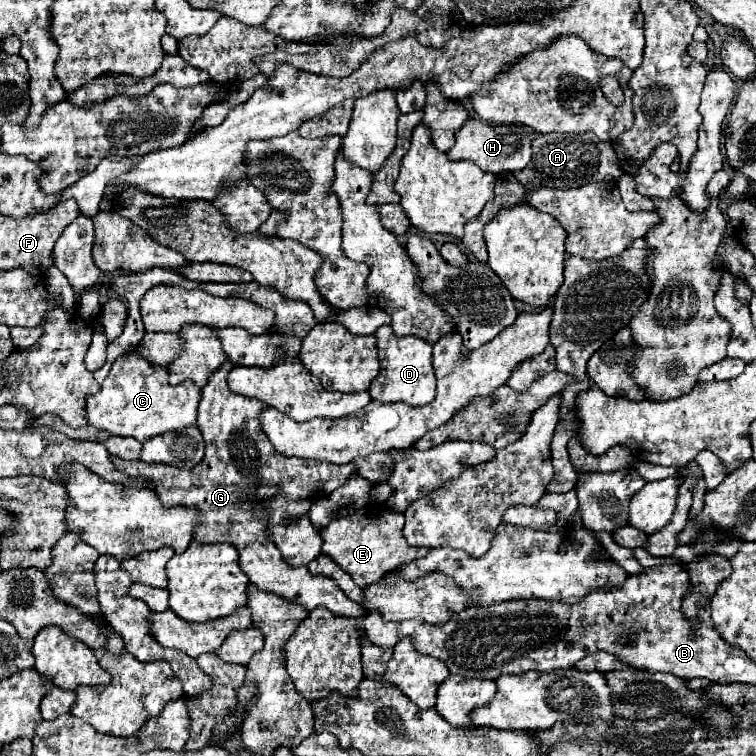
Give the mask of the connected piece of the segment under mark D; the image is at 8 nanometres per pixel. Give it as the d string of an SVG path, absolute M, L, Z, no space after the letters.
M389 325L375 331L381 371L369 387L369 395L381 403L407 403L423 407L435 399L435 373L431 365L431 343L419 337L395 337Z

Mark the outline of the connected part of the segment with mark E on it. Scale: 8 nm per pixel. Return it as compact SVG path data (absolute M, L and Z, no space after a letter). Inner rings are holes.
M363 507L343 519L333 519L327 527L321 529L323 547L321 553L331 557L345 573L351 575L351 579L363 589L371 583L379 581L381 575L397 569L403 563L415 561L419 557L425 557L429 549L425 547L411 547L403 537L403 513L397 511L385 511L379 507Z

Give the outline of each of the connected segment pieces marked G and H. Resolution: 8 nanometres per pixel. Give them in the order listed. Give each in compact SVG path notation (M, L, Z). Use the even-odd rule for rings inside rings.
M225 361L215 375L211 375L209 383L201 391L199 403L199 429L203 433L207 451L205 459L193 469L179 469L171 465L159 463L143 463L143 461L123 461L119 457L111 457L117 471L129 477L145 479L145 487L155 491L161 505L171 507L191 507L199 511L199 519L193 531L193 539L199 543L229 543L239 551L241 569L247 573L249 581L255 583L263 591L277 593L293 603L299 603L307 611L313 611L319 605L325 605L335 615L343 617L363 617L365 609L353 601L349 601L343 591L339 591L337 583L323 577L311 575L307 567L291 567L283 561L275 543L267 537L267 525L291 523L291 515L303 515L309 511L311 501L329 495L333 489L339 489L351 475L361 475L371 483L385 483L391 475L393 457L389 453L383 455L367 455L367 459L353 459L347 467L331 467L331 463L315 463L313 459L291 459L279 455L275 447L271 447L267 435L259 427L259 411L267 407L267 403L251 401L247 397L235 395L227 387L227 375L235 367L231 361ZM257 485L277 485L281 493L267 501L251 501L249 495L257 489ZM253 507L265 507L271 511L271 517L253 515Z
M469 117L461 129L455 133L455 145L447 151L451 161L469 159L477 163L483 171L499 175L503 171L523 169L531 161L531 133L523 125L491 125L483 123L481 119Z

